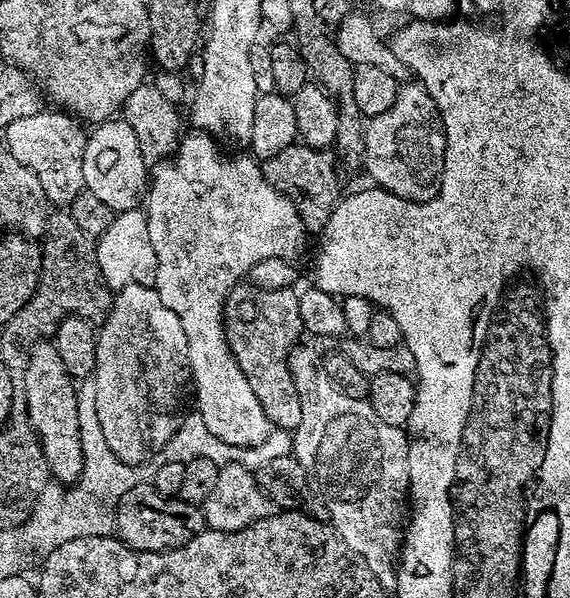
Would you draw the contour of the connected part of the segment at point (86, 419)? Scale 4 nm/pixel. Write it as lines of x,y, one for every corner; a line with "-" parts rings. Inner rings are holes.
83,380
77,386
77,391
76,415
80,427
82,474
69,487
58,483
47,484
32,515
26,520
25,544
30,544
39,555
51,553
60,547
60,543
68,543
68,539
111,536
114,533
114,511
120,499
124,499
124,495
128,495
128,491
132,491
132,487
143,480
141,468
125,465
116,459
116,455
112,455
112,447
108,447
108,439
104,439
104,431
96,415
96,387
93,380

